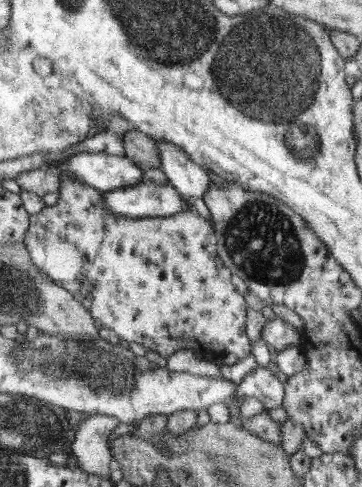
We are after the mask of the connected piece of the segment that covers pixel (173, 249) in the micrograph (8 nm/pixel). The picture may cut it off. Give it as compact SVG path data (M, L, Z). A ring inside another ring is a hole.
M58 171L59 175L59 199L53 206L45 206L45 209L39 214L31 215L31 228L26 233L26 239L23 243L27 249L30 249L31 257L34 257L35 265L47 273L54 282L63 286L63 289L70 290L74 297L78 299L93 315L97 324L113 329L124 343L143 345L145 349L151 349L153 353L159 353L161 357L169 360L176 351L192 350L201 356L201 351L215 351L221 353L225 351L232 355L235 360L247 358L253 353L249 335L245 335L245 299L243 294L235 291L235 286L231 283L231 270L225 265L218 255L217 234L214 232L212 223L205 217L201 217L193 209L181 211L168 217L153 217L131 220L128 218L116 219L106 211L105 197L103 191L97 190L93 185L85 185L83 181L77 181L75 177L69 177L65 171Z

